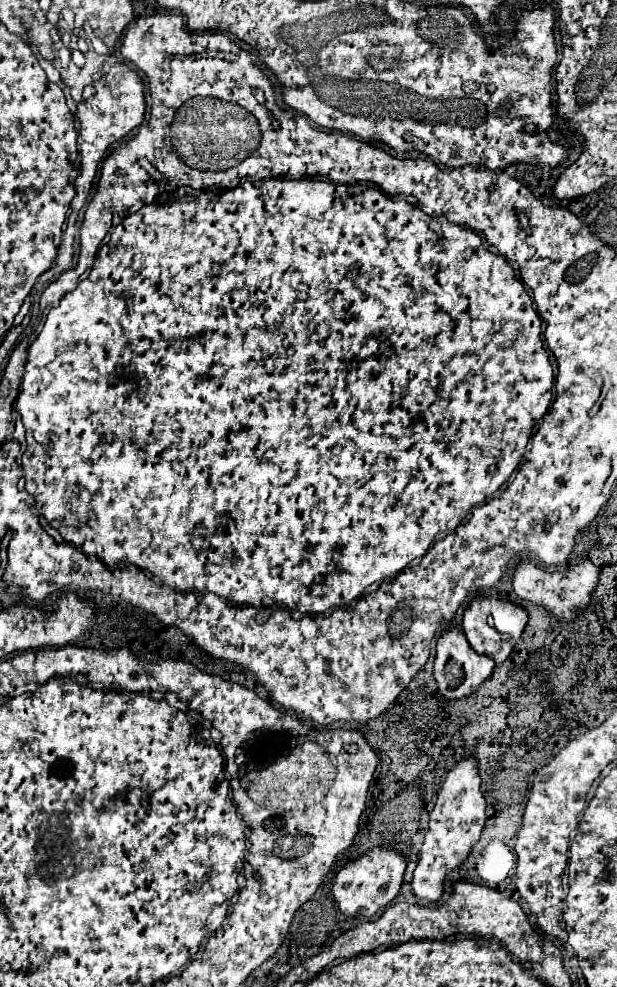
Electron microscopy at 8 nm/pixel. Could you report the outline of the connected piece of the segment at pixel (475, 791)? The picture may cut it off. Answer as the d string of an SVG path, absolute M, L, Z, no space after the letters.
M468 757L460 761L444 779L438 801L434 811L430 813L430 829L426 833L418 865L414 869L414 881L412 889L414 895L422 903L434 903L442 897L442 885L444 875L458 867L470 853L472 845L478 843L480 833L484 829L486 821L486 799L480 793L480 775L478 775L478 761L474 757Z

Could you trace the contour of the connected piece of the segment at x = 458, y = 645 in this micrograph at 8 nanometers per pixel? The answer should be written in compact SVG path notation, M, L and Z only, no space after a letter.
M452 627L448 631L444 631L436 643L436 661L434 661L434 677L438 683L438 691L446 697L446 699L462 699L466 695L470 695L472 691L476 691L476 687L488 679L492 675L494 669L494 661L486 655L476 653L470 643L464 637L464 631L458 627Z

